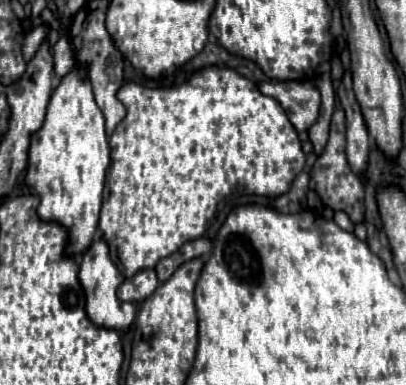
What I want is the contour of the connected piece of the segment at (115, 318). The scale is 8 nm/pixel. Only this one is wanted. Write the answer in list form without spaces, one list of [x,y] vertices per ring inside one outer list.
[[[96,234],[96,238],[90,244],[90,248],[84,252],[82,262],[80,262],[80,270],[78,270],[78,278],[80,278],[80,284],[84,286],[84,292],[86,292],[88,318],[94,324],[104,326],[104,328],[112,328],[112,330],[122,330],[122,328],[128,328],[134,322],[136,306],[132,302],[122,302],[116,296],[116,290],[124,282],[124,278],[118,272],[118,268],[114,266],[114,262],[110,260],[108,244],[100,234]]]

